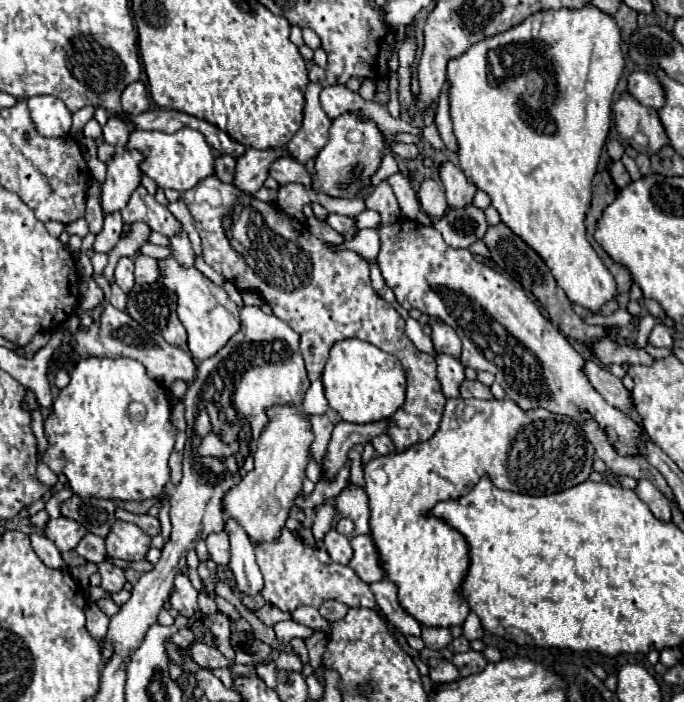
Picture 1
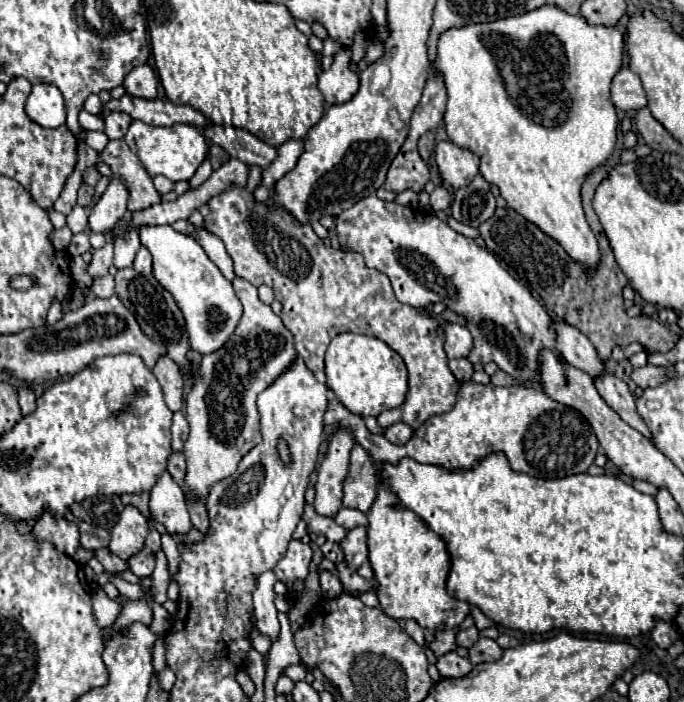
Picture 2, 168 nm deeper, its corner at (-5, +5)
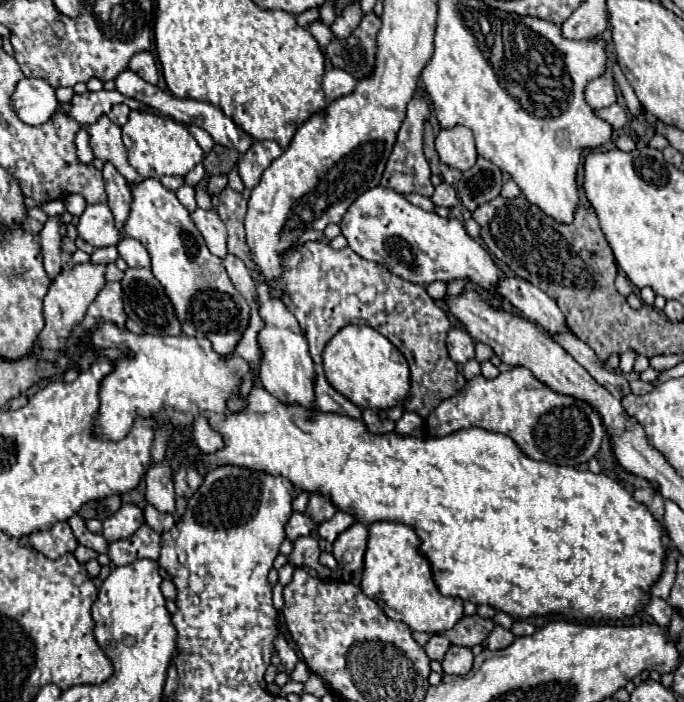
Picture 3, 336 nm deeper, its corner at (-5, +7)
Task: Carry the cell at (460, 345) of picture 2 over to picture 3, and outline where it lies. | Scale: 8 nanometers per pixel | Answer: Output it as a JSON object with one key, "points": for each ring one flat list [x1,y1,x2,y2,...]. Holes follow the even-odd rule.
{"points":[[452,327,448,331,446,345,448,345,448,353,450,353,452,361,464,365,466,361,474,359,474,339,470,337,470,333,466,329]]}

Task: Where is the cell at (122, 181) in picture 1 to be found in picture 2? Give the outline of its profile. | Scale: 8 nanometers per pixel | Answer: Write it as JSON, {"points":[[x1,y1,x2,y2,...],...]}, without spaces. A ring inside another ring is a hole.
{"points":[[112,179,88,215,88,229,92,233,108,233,112,229,112,223,124,215,126,201,128,191,124,191,124,183,120,183,120,179]]}

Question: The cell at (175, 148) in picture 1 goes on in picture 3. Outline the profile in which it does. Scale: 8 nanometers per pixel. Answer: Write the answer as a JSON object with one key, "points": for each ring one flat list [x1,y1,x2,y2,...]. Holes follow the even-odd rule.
{"points":[[132,111,126,125,122,127,122,141,126,145,130,165,142,177,164,177,164,175,184,177,204,159,200,145,196,143,186,125,174,121,172,117,156,115,152,111]]}

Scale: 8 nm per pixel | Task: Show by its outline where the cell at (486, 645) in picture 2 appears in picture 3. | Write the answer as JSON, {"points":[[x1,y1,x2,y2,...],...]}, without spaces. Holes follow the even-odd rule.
{"points":[[496,625,496,629,492,629,492,633,482,641,482,647,490,649,490,651,498,651,498,649,508,647,512,641,514,641,514,635,510,631,502,629,500,625]]}

